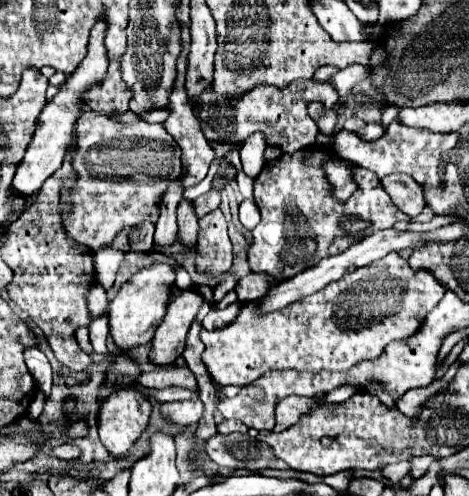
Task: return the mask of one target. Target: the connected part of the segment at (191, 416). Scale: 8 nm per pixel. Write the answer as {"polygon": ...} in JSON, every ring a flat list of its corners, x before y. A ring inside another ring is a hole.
{"polygon":[[191,398,185,402,165,402,161,406,161,414,179,426,197,424,203,414,203,402,199,398]]}

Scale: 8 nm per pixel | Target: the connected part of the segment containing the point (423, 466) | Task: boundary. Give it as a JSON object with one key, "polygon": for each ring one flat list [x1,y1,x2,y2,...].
{"polygon":[[423,456,423,458,415,458,415,460,411,460,411,470,409,470,409,474,411,474,413,478,423,476,423,474,427,472,429,462,431,462,431,458,429,458,429,456]]}

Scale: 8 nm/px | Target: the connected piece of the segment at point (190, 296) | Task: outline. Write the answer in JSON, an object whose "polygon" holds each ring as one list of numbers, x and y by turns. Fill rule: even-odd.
{"polygon":[[197,286,181,290,179,298,173,298,165,320,159,324,153,336,151,360,155,364,169,364,181,358,185,348,185,336,197,312,203,306,203,294]]}

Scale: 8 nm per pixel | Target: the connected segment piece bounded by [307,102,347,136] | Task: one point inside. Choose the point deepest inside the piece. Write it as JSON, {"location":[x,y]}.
{"location":[325,117]}

